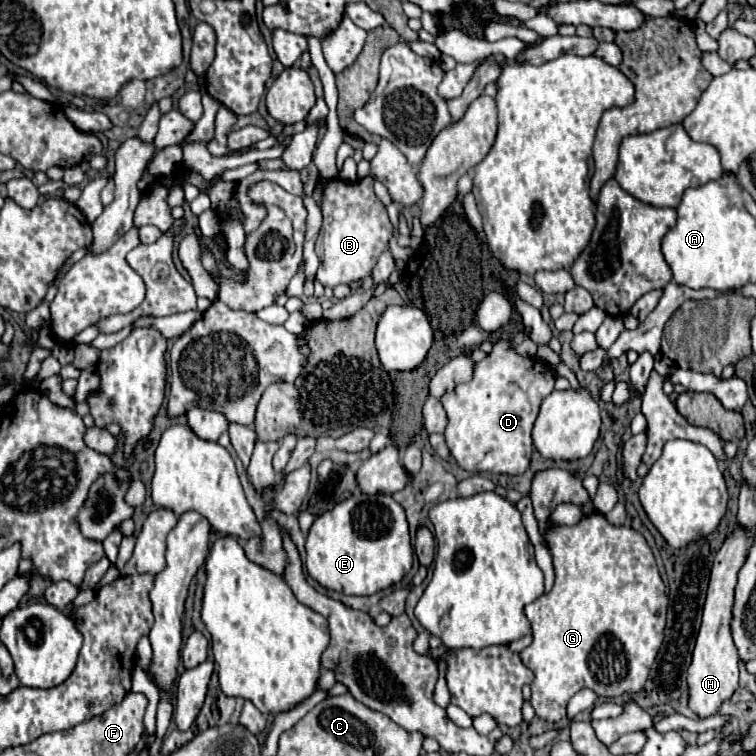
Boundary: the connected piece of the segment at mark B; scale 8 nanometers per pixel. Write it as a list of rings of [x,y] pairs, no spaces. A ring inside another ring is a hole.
[[[364,177],[356,183],[346,183],[342,179],[324,181],[322,215],[322,263],[316,271],[316,281],[324,287],[336,287],[340,283],[350,285],[370,275],[380,253],[388,249],[394,231],[386,207],[372,189],[372,179]]]

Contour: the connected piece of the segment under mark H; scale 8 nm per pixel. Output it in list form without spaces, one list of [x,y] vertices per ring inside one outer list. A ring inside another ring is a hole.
[[[736,527],[732,537],[728,537],[724,541],[722,549],[716,553],[716,559],[712,565],[702,625],[700,625],[700,631],[696,637],[692,663],[688,667],[688,707],[700,719],[716,715],[720,705],[724,701],[728,701],[734,695],[734,691],[738,689],[738,651],[736,651],[732,635],[730,635],[730,619],[732,619],[736,575],[738,575],[740,567],[744,565],[746,553],[752,543],[754,543],[752,531]]]

